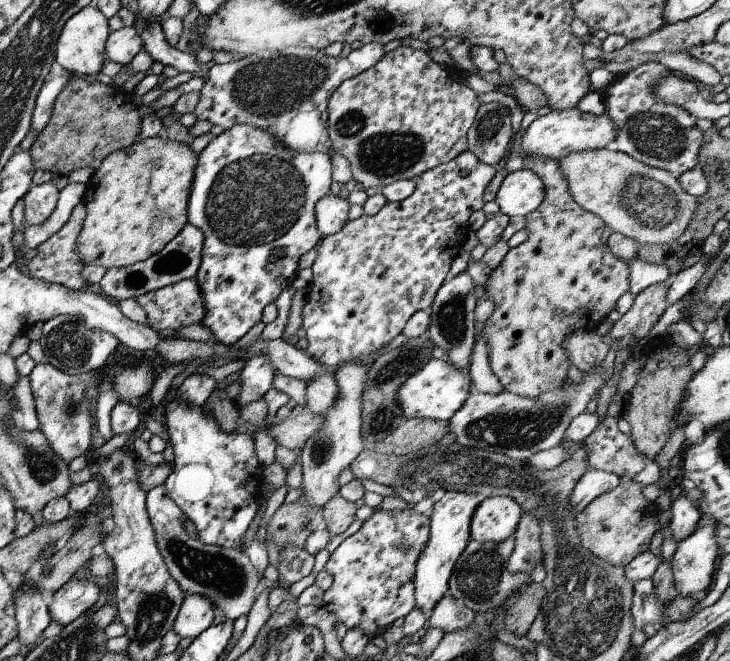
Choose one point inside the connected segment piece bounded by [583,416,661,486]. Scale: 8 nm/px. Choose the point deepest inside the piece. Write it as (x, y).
(609, 449)

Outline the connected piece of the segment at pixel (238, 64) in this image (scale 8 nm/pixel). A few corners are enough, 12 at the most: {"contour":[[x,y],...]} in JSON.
{"contour":[[288,47],[208,71],[193,114],[330,153],[340,84],[380,62]]}

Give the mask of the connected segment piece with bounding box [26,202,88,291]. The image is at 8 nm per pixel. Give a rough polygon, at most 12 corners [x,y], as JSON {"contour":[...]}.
{"contour":[[86,206],[74,208],[65,226],[36,246],[30,277],[80,291],[86,262],[76,238]]}

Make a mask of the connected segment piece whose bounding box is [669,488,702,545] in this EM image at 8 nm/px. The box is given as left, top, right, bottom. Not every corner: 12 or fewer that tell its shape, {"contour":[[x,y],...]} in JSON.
{"contour":[[686,496],[671,500],[670,530],[676,544],[698,526],[702,513]]}

